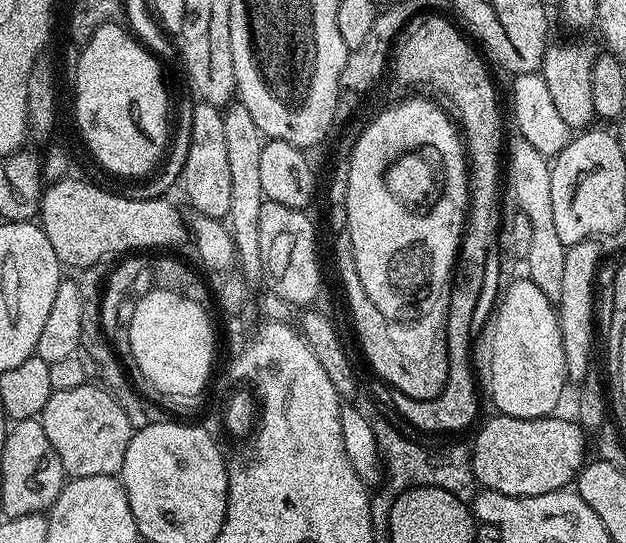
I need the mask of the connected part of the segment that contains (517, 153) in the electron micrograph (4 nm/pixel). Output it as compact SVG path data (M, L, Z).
M517 140L513 146L511 143L506 154L506 190L507 193L508 190L512 193L511 201L516 207L526 212L531 225L531 245L526 259L526 274L538 284L538 288L542 288L542 292L546 292L548 298L556 300L562 292L560 273L566 247L562 240L558 240L558 232L554 228L554 208L550 205L551 171L549 159L528 142Z

